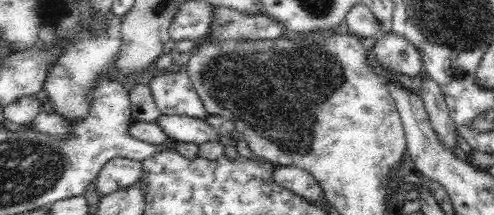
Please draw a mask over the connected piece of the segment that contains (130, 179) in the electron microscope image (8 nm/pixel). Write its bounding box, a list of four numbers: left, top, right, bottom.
[94,157,143,194]

